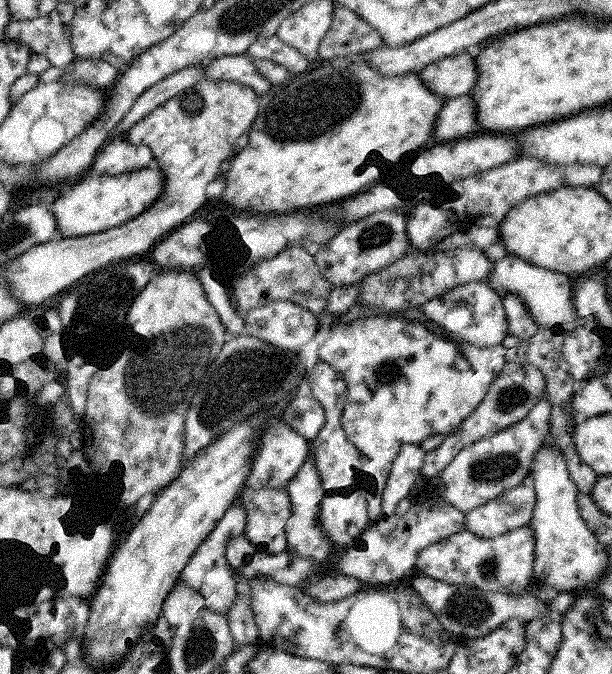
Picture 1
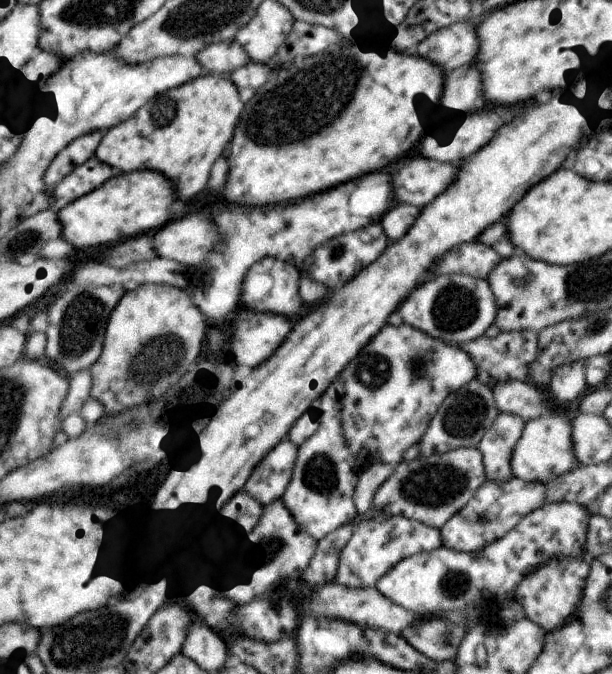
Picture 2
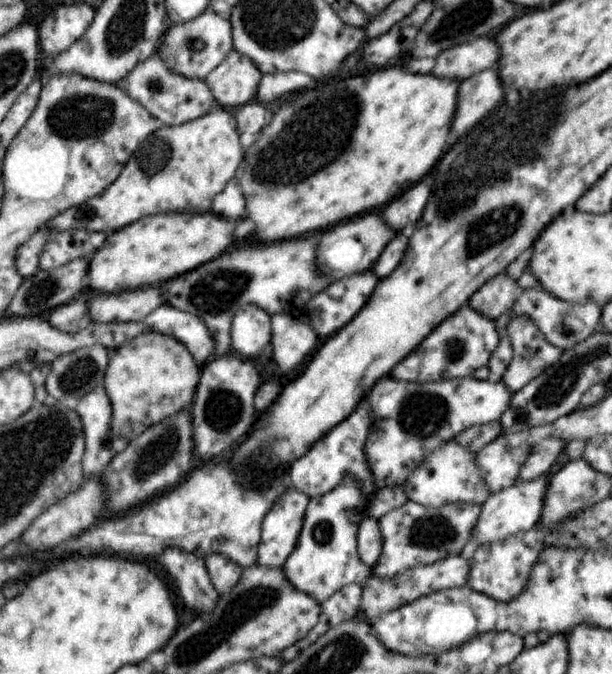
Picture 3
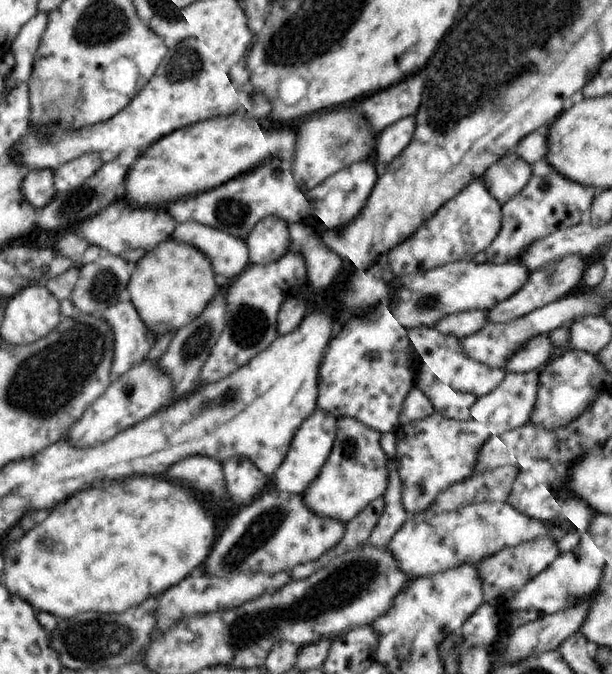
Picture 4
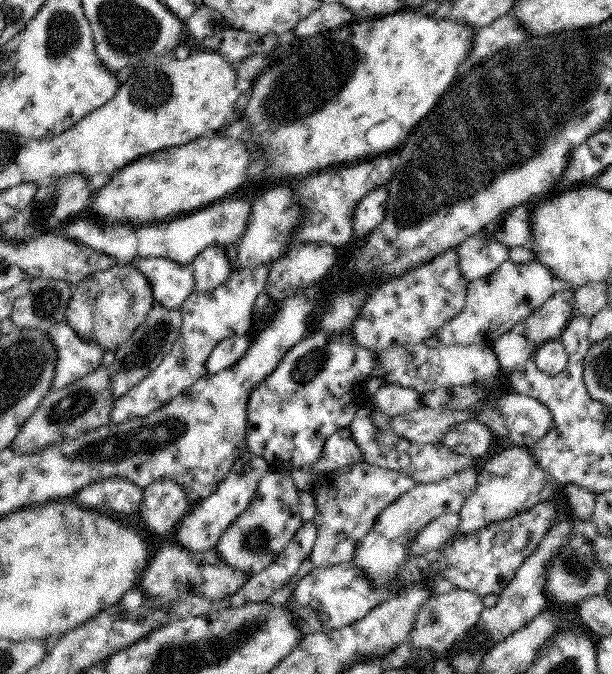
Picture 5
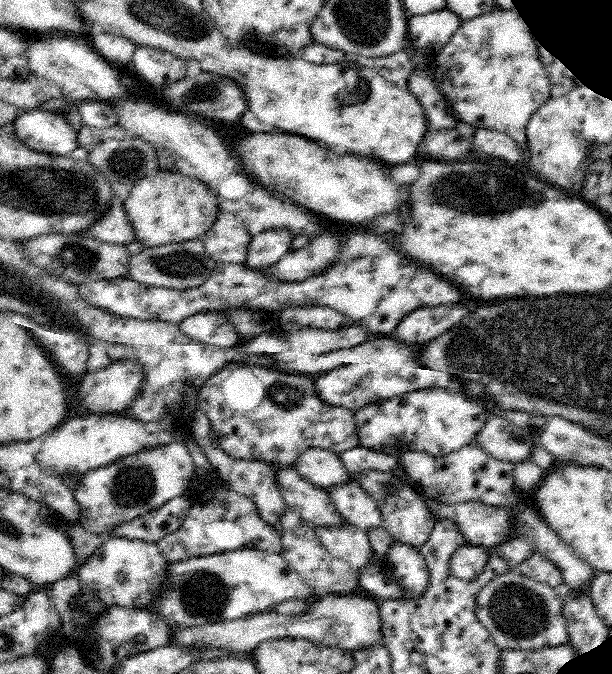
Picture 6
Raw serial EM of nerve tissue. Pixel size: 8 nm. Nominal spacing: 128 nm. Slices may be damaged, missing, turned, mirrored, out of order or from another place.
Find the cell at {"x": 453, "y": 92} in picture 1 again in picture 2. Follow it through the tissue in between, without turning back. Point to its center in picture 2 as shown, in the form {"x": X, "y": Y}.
{"x": 455, "y": 47}

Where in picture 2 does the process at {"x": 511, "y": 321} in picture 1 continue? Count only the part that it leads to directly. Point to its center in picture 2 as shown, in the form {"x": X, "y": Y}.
{"x": 531, "y": 295}

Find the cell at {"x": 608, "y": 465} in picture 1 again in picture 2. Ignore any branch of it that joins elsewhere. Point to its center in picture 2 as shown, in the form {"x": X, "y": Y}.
{"x": 545, "y": 450}

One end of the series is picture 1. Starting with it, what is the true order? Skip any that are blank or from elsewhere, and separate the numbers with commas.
1, 2, 3, 4, 5, 6

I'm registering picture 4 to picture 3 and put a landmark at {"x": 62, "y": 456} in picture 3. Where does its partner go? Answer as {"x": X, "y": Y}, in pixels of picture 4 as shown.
{"x": 88, "y": 376}

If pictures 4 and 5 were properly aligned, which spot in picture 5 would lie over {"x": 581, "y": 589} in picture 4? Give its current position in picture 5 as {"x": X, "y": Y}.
{"x": 497, "y": 649}

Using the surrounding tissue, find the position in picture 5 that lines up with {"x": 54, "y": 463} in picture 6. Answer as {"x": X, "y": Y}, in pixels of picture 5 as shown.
{"x": 181, "y": 578}

